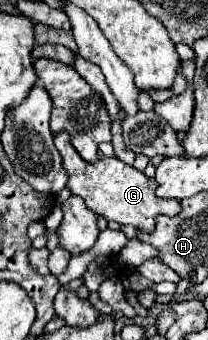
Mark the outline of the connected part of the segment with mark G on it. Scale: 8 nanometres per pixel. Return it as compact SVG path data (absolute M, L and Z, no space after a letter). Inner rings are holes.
M67 132L53 134L53 144L63 158L63 168L67 172L67 188L71 190L71 194L83 198L85 204L97 216L103 216L105 220L115 220L119 224L131 224L139 230L153 230L153 220L157 214L167 214L167 216L179 214L181 208L179 202L159 198L155 194L157 182L153 178L147 178L133 166L127 166L125 162L117 158L107 158L103 154L99 154L99 160L95 164L85 162L71 146Z

